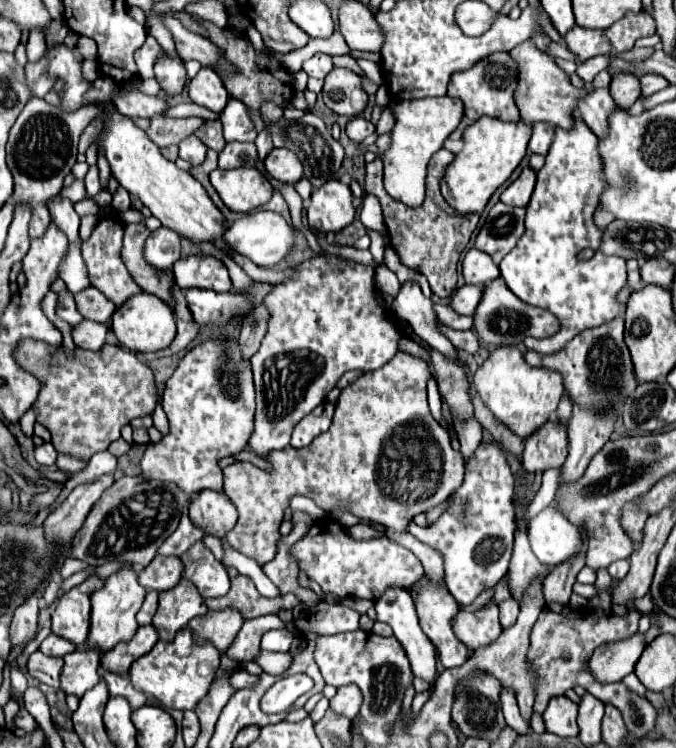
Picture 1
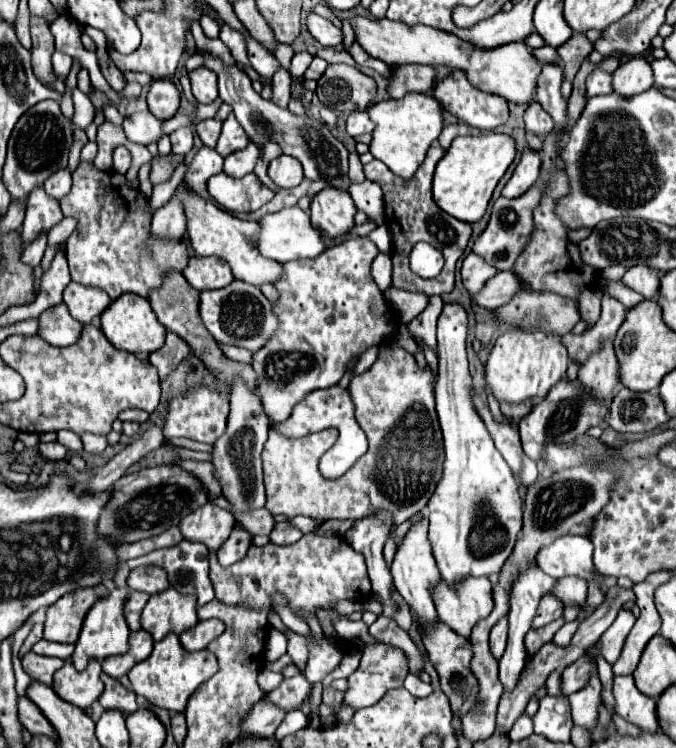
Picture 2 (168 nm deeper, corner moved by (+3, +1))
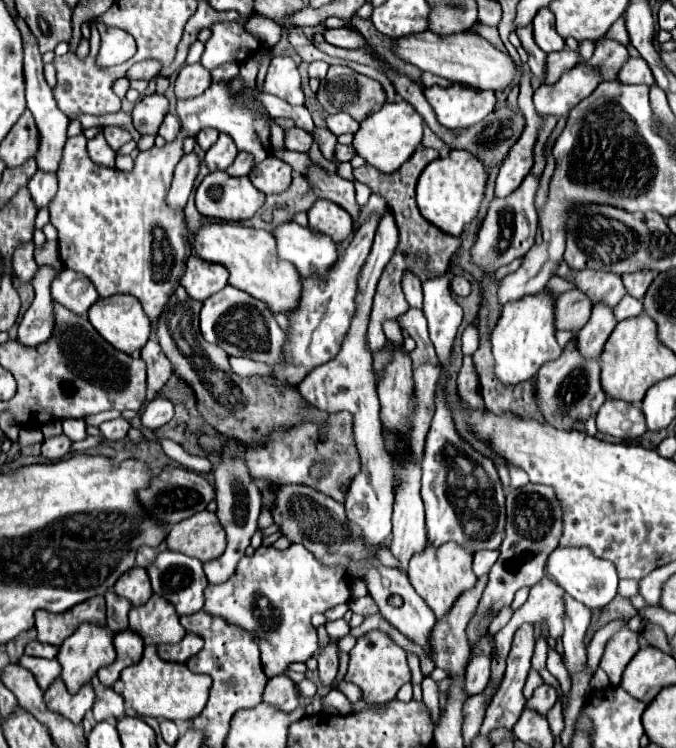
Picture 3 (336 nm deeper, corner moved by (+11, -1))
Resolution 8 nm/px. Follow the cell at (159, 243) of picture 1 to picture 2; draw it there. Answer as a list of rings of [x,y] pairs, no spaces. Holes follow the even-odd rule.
[[[176,200],[166,202],[152,216],[152,234],[160,240],[180,240],[184,234],[184,212]]]

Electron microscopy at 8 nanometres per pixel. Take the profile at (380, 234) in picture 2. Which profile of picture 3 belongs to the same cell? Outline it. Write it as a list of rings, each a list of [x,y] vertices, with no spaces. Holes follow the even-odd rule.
[[[390,210],[384,212],[380,226],[376,230],[376,238],[372,244],[372,250],[358,274],[358,292],[356,292],[356,312],[352,316],[352,324],[344,336],[342,348],[330,362],[314,368],[300,384],[298,392],[302,398],[316,406],[318,410],[326,410],[328,414],[346,410],[354,418],[354,438],[356,448],[360,456],[360,472],[350,484],[350,490],[346,494],[346,514],[350,522],[356,522],[362,526],[362,536],[368,544],[382,542],[392,532],[392,502],[394,502],[394,486],[392,486],[392,458],[388,458],[388,452],[384,448],[382,438],[382,422],[380,422],[380,402],[376,394],[376,378],[372,368],[372,352],[368,348],[368,322],[370,322],[370,310],[372,310],[372,298],[376,292],[376,284],[380,280],[380,274],[388,260],[392,258],[398,242],[398,228],[394,214]]]

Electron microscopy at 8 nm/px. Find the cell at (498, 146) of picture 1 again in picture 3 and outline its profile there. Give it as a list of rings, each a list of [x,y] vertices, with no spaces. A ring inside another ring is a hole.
[[[452,150],[448,158],[432,160],[420,174],[418,186],[416,186],[416,200],[420,214],[438,230],[450,236],[460,236],[464,226],[470,224],[478,210],[480,202],[484,198],[488,174],[484,174],[484,166],[472,158],[472,154],[466,154],[464,150]]]

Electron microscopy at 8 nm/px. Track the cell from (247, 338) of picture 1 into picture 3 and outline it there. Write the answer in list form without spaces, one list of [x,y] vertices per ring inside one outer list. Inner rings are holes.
[[[226,438],[224,452],[220,454],[220,466],[214,472],[214,480],[216,480],[214,488],[216,488],[216,502],[218,502],[216,516],[220,518],[220,524],[226,530],[228,546],[216,562],[204,564],[204,572],[206,572],[206,578],[210,584],[226,582],[234,574],[236,564],[240,562],[246,548],[250,546],[252,534],[258,530],[258,514],[260,514],[260,506],[262,506],[262,496],[250,478],[250,472],[248,472],[246,460],[244,460],[244,452],[246,452],[246,448],[240,442]]]

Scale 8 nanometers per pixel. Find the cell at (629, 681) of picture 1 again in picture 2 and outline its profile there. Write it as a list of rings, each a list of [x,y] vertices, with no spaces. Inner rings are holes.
[[[616,676],[614,678],[614,698],[616,698],[616,712],[630,724],[638,724],[638,728],[656,732],[656,700],[644,696],[634,686],[632,676]]]

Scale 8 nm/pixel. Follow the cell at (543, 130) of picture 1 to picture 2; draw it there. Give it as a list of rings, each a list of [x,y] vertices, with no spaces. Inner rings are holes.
[[[538,102],[528,106],[528,110],[524,114],[524,122],[526,122],[526,130],[540,138],[546,138],[550,132],[550,116],[540,108]]]

